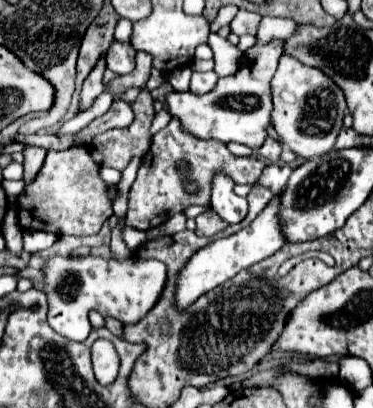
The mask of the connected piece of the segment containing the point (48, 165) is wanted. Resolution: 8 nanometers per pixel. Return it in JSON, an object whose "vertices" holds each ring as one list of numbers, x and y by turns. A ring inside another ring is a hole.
{"vertices":[[70,148,64,152,48,152,42,170,36,180,24,188,18,196,18,222,24,230,44,230,54,234,92,236,104,220,112,216,112,202,108,196,108,184,100,178,100,166,90,156,88,148],[30,212,34,222,26,222,24,214]]}

